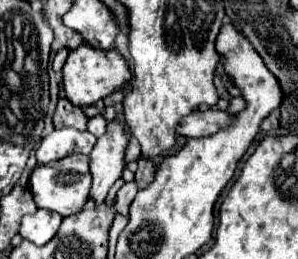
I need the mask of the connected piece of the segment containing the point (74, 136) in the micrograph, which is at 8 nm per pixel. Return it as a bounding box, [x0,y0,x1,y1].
[36,127,96,163]

